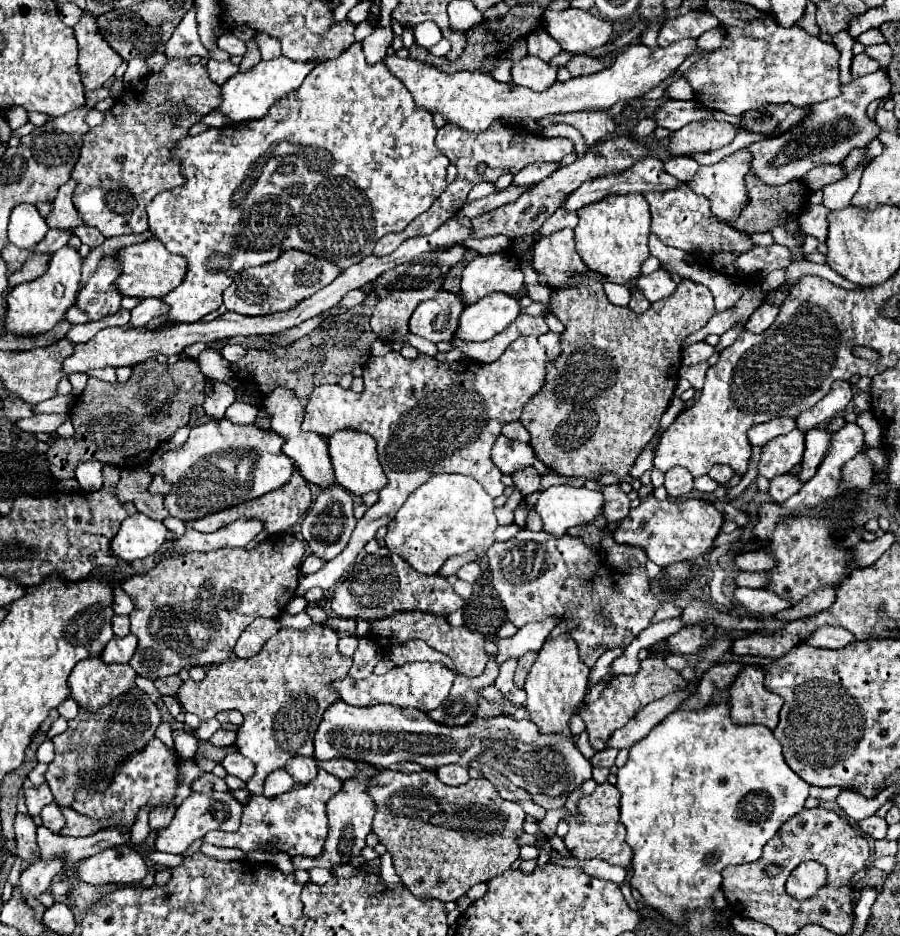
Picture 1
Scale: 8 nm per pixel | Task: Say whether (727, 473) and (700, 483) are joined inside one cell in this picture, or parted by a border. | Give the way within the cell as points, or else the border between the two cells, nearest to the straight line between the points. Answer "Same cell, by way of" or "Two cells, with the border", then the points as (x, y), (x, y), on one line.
Two cells, with the border (708, 475), (711, 478), (713, 478), (713, 480), (716, 480), (719, 484), (724, 485)

